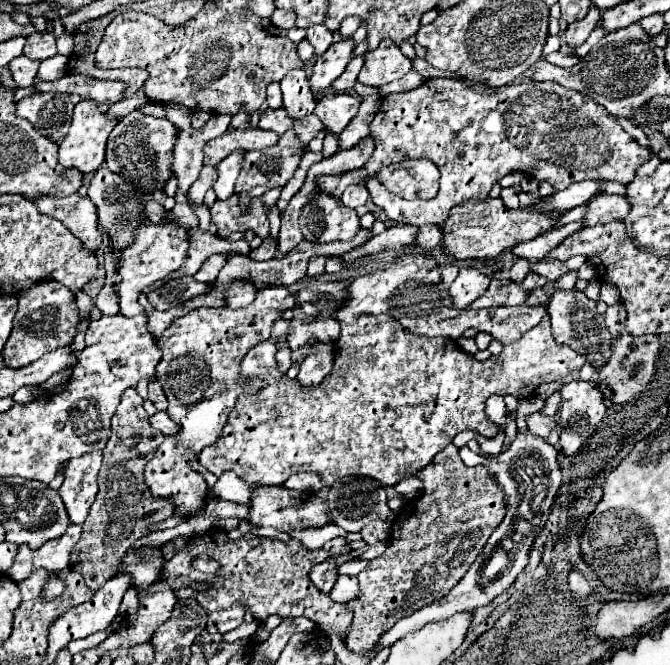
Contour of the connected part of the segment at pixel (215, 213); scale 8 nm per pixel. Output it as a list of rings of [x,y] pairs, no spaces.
[[[232,194],[228,200],[216,200],[210,206],[212,222],[218,226],[218,236],[226,238],[232,232],[246,232],[254,230],[260,238],[270,232],[266,208],[262,202],[262,196],[252,198],[248,208],[240,208],[240,194]]]

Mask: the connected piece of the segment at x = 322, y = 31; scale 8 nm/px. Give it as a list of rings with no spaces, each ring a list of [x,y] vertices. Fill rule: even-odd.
[[[314,24],[308,28],[308,42],[314,46],[316,54],[324,54],[328,46],[332,44],[332,32],[324,24]]]

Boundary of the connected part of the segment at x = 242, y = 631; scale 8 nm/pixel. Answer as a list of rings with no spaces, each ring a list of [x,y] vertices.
[[[254,620],[254,622],[244,622],[244,624],[240,624],[236,630],[224,634],[224,642],[236,642],[236,640],[240,640],[240,638],[254,636],[258,628],[260,628],[260,622],[258,622],[258,620]]]

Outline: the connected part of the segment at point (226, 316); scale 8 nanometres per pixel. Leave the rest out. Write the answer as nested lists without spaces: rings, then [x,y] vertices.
[[[264,286],[258,290],[252,306],[244,310],[196,308],[186,316],[176,318],[158,338],[162,360],[158,364],[156,378],[168,398],[166,412],[174,422],[178,422],[180,430],[160,444],[144,468],[144,480],[152,494],[172,496],[176,500],[176,512],[198,514],[206,506],[208,484],[200,472],[190,468],[186,450],[198,454],[204,446],[218,440],[236,398],[240,396],[240,358],[256,342],[268,338],[272,322],[280,316],[280,312],[294,308],[294,304],[296,298],[286,286]]]

